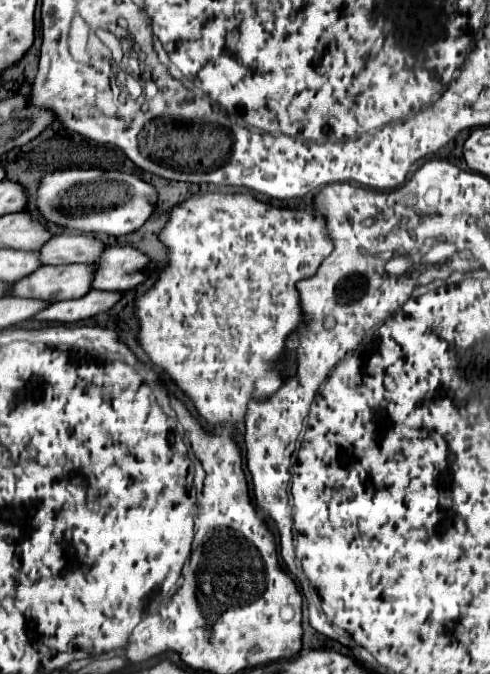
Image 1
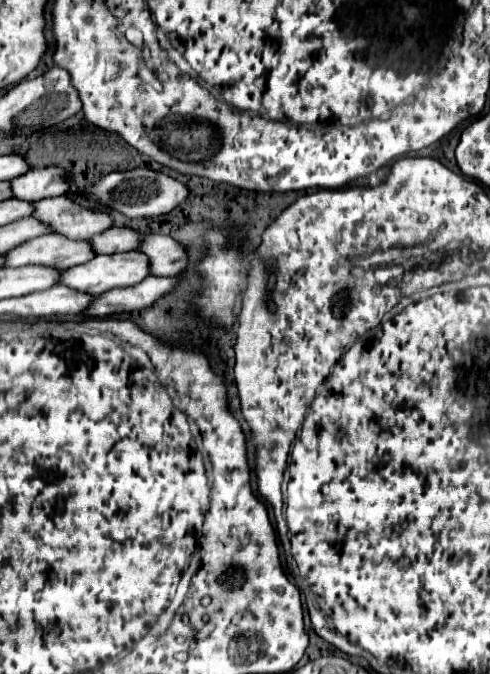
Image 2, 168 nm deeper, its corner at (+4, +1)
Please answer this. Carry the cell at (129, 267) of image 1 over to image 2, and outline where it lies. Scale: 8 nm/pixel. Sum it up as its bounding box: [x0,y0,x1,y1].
[140,234,190,276]

